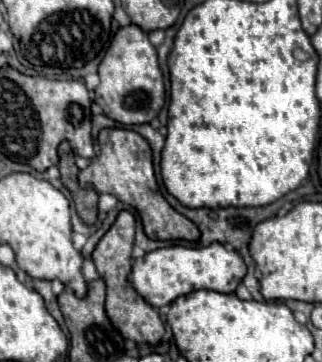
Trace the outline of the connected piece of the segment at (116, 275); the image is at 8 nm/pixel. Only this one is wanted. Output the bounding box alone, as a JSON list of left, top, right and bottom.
[92,212,164,344]

